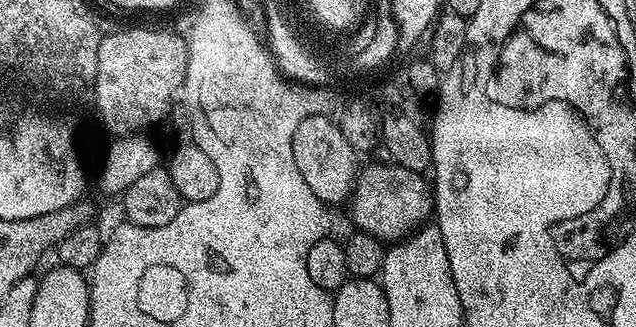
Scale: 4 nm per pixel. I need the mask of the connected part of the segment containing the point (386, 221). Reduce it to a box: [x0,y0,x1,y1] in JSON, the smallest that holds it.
[352,162,435,241]

